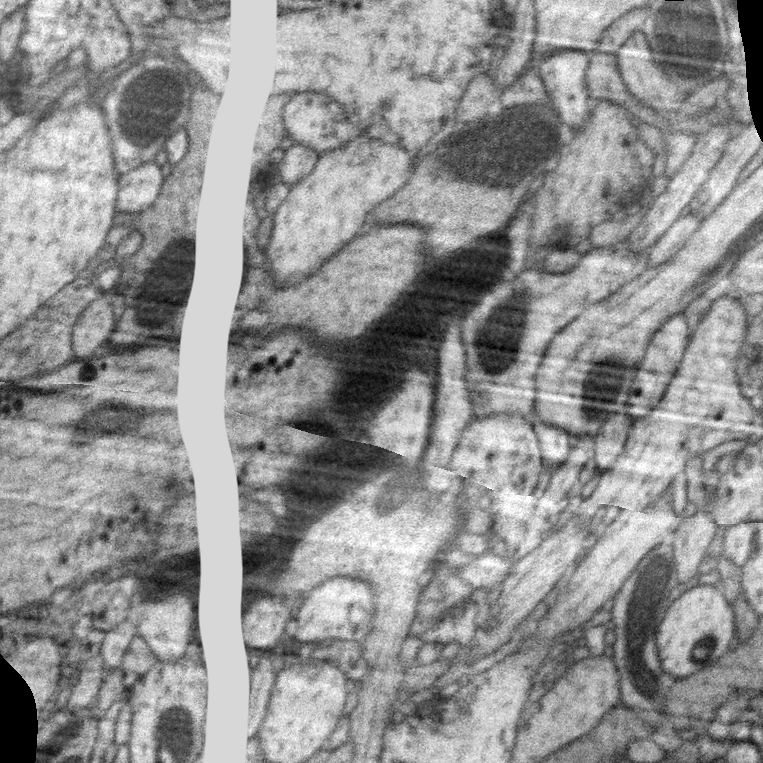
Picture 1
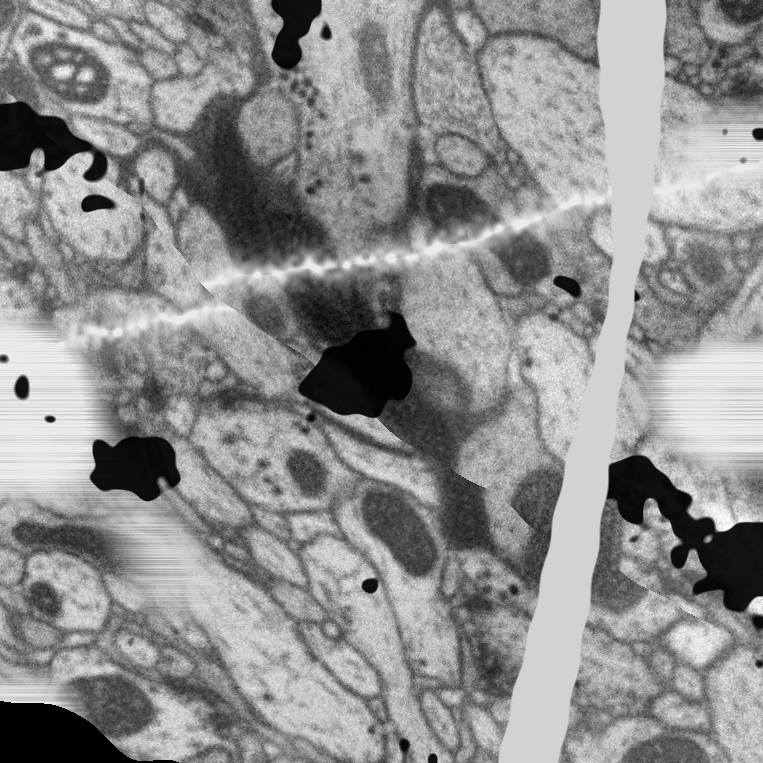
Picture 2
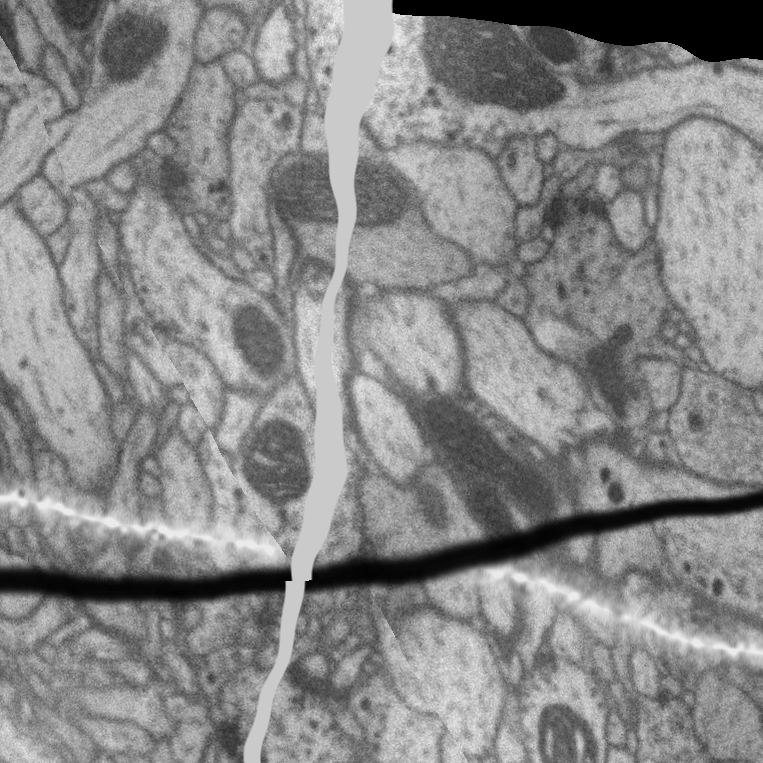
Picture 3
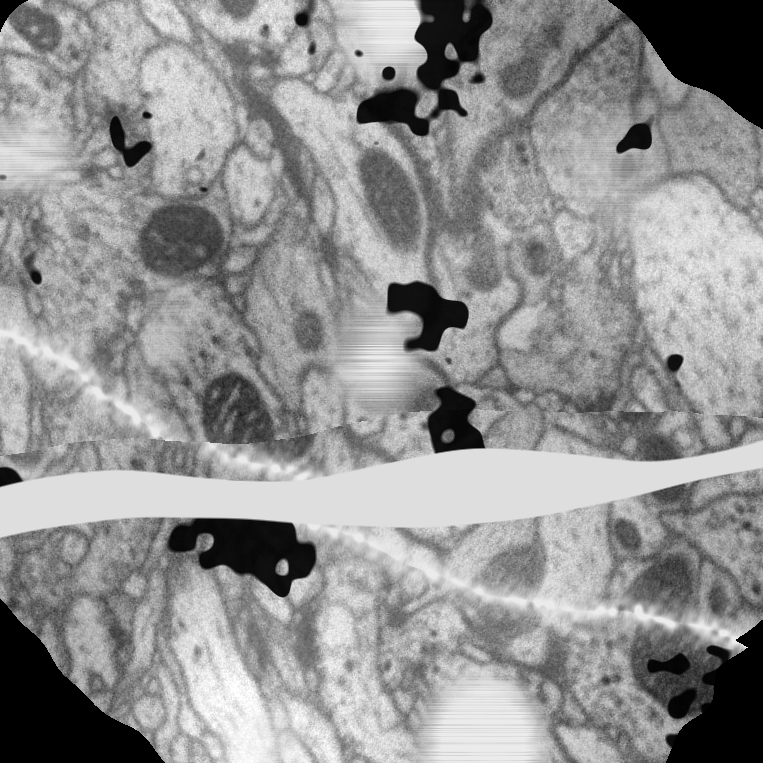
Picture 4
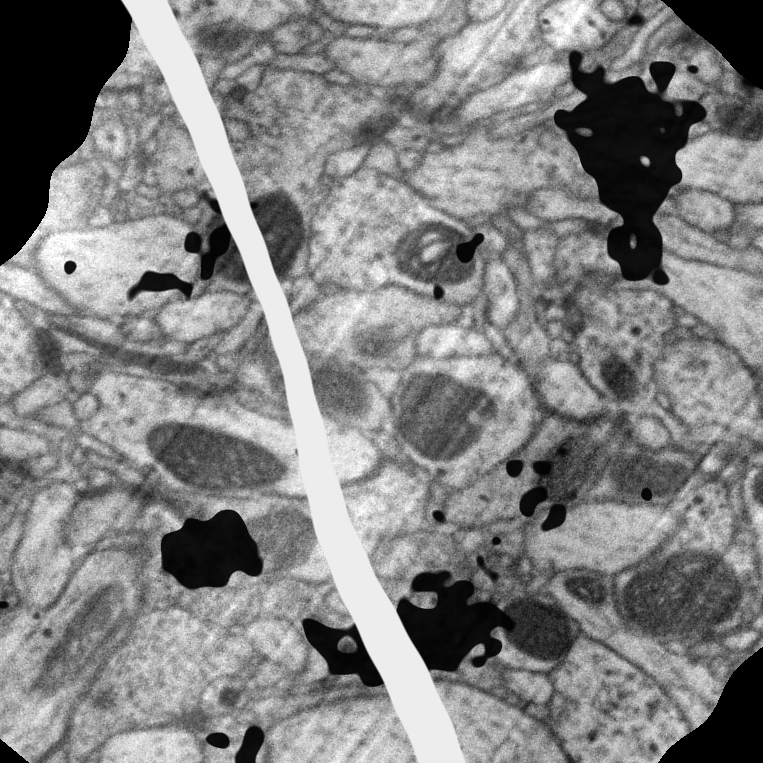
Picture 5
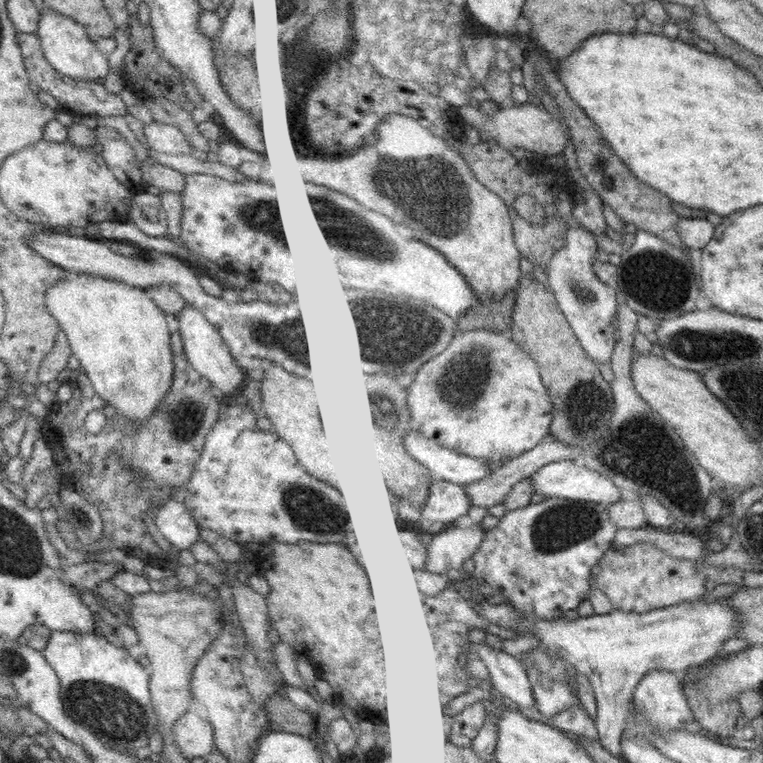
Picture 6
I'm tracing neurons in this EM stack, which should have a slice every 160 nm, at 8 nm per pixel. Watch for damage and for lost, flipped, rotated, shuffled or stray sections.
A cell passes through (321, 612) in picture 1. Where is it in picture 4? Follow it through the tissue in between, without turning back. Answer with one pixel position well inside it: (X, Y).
(248, 182)

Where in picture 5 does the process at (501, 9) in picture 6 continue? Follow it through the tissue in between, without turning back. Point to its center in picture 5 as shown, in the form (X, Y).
(136, 757)

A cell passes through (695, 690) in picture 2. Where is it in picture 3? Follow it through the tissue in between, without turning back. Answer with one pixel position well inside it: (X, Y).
(241, 70)

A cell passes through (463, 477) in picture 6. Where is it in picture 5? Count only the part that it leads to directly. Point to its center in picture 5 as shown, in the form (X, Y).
(454, 340)

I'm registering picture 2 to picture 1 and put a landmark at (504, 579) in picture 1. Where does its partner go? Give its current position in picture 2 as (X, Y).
(172, 411)

